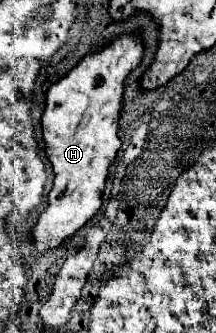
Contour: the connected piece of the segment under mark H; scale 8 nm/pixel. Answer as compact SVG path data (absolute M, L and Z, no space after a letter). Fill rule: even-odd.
M139 35L115 39L103 51L83 57L75 69L49 87L41 117L41 131L45 155L53 165L55 179L49 193L49 205L29 233L37 253L57 249L99 211L107 169L121 147L117 123L123 107L123 81L127 73L141 63L141 55L143 45ZM97 77L101 79L101 85L95 85Z

